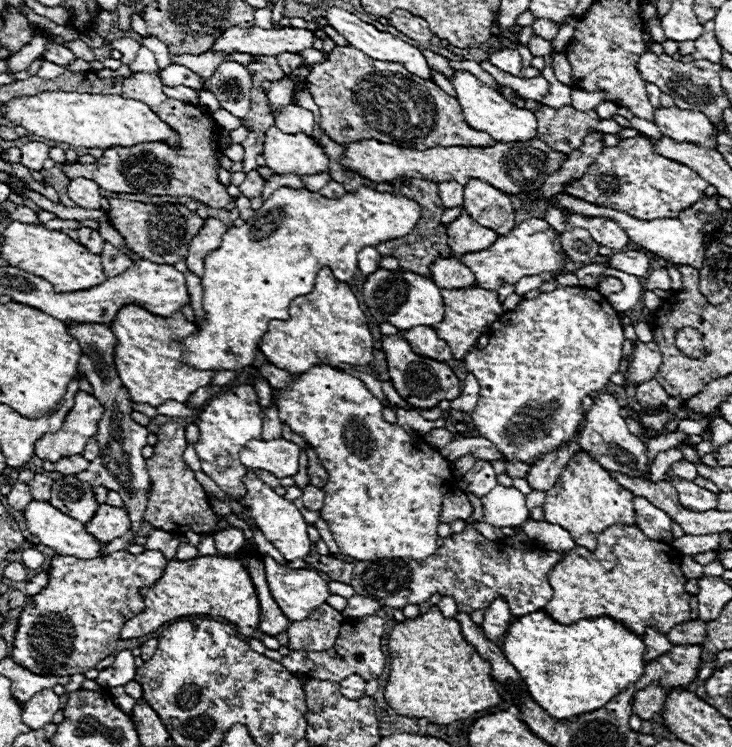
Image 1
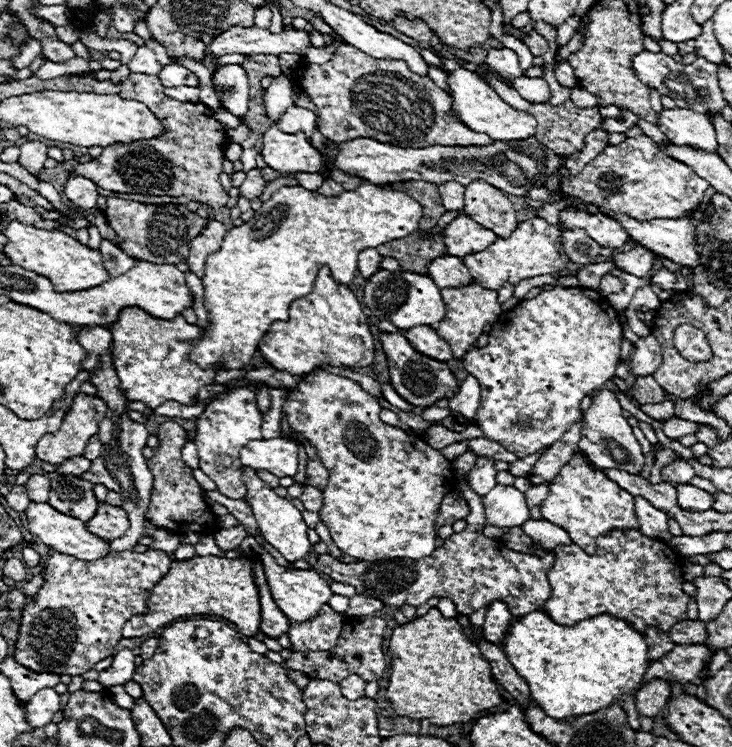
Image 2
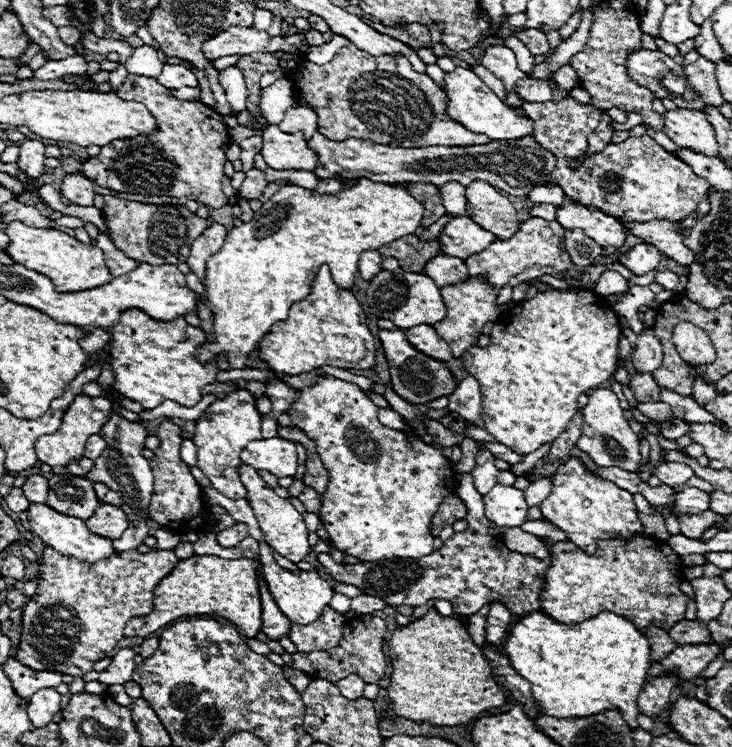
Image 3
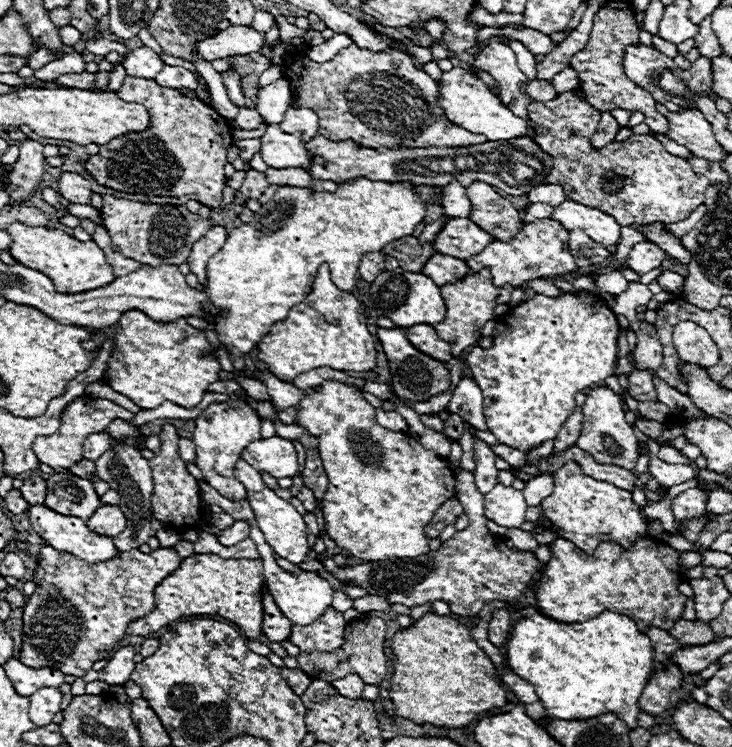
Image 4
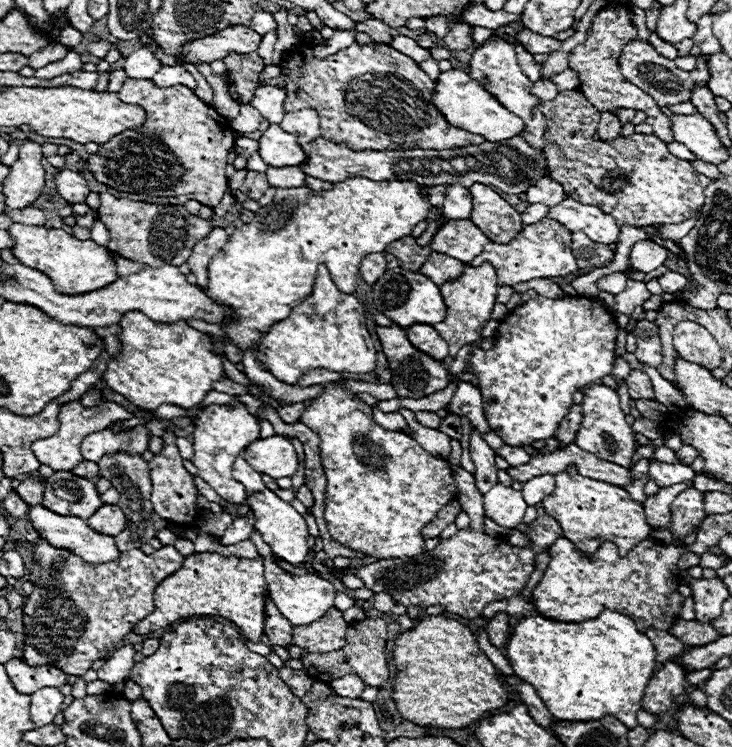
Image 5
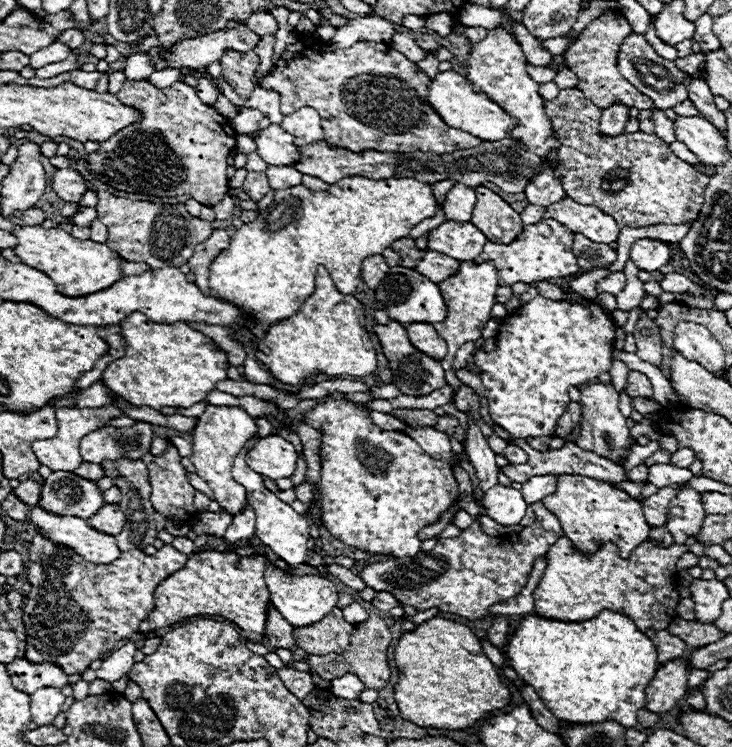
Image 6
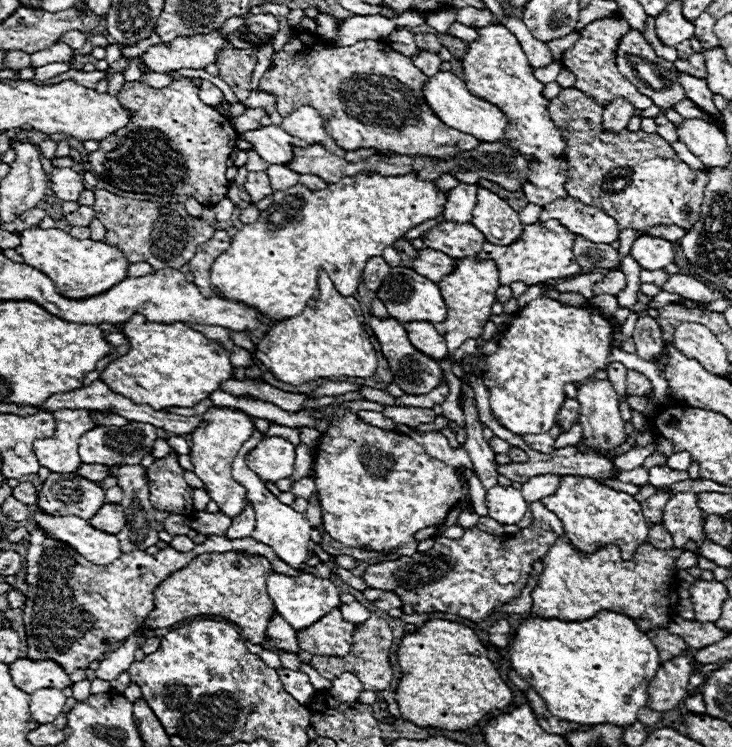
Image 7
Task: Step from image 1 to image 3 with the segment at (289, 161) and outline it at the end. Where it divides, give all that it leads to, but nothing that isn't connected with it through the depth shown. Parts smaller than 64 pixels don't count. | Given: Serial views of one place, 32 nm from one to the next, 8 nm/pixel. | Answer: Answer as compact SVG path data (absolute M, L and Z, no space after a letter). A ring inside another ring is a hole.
M270 124L262 134L264 162L274 170L308 170L312 172L318 164L316 154L308 148L302 132L286 134L276 124Z

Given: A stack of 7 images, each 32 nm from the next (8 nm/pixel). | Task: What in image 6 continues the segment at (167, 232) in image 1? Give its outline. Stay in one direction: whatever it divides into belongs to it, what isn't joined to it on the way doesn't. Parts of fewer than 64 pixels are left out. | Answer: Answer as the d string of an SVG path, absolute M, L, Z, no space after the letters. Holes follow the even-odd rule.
M98 190L96 196L96 218L100 218L100 222L108 228L106 244L120 252L122 258L132 262L146 262L152 268L164 268L164 264L180 268L192 258L196 244L200 244L200 240L208 240L208 236L212 236L214 232L210 222L190 216L184 204L154 204L128 200L104 190Z

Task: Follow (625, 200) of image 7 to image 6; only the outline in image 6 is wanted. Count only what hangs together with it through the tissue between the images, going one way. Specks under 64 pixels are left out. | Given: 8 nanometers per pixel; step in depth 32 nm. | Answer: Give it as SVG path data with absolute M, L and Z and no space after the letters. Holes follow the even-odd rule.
M578 88L560 90L560 94L558 94L554 100L548 100L548 102L546 102L544 110L546 110L546 114L548 114L548 118L550 118L550 122L552 122L554 130L556 130L556 134L558 134L558 140L562 142L562 148L560 148L558 152L550 152L548 156L550 156L550 160L560 162L556 174L562 176L566 196L574 198L574 200L580 202L580 204L590 204L590 206L594 204L596 208L600 208L600 210L604 210L606 214L610 214L610 216L618 222L620 228L626 228L626 226L630 226L630 228L644 228L644 226L654 226L654 224L686 224L686 222L694 222L694 220L698 218L700 208L702 208L702 204L704 204L704 190L706 190L706 186L708 186L708 176L704 176L702 172L698 172L696 168L692 168L690 164L686 164L684 160L680 160L678 156L674 156L672 150L670 150L670 146L668 146L664 140L660 140L656 134L632 132L632 134L618 134L618 136L602 136L600 130L598 130L602 110L596 108L588 98L584 98L584 94L582 94Z

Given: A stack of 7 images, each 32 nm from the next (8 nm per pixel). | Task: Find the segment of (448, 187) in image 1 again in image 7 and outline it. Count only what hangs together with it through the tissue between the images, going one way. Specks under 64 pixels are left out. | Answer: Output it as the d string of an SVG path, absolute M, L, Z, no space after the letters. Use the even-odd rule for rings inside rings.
M458 184L456 188L450 190L446 210L444 210L444 220L458 222L458 224L470 222L474 206L476 206L476 186Z

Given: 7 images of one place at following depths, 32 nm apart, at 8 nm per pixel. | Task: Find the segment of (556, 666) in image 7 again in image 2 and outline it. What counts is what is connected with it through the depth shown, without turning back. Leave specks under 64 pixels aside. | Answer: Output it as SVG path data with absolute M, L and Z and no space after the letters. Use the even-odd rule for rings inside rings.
M530 612L510 626L502 648L528 682L534 702L548 716L558 720L586 716L622 700L628 724L635 731L640 728L634 700L648 668L648 644L626 620L606 612L574 626L562 626L544 612Z

